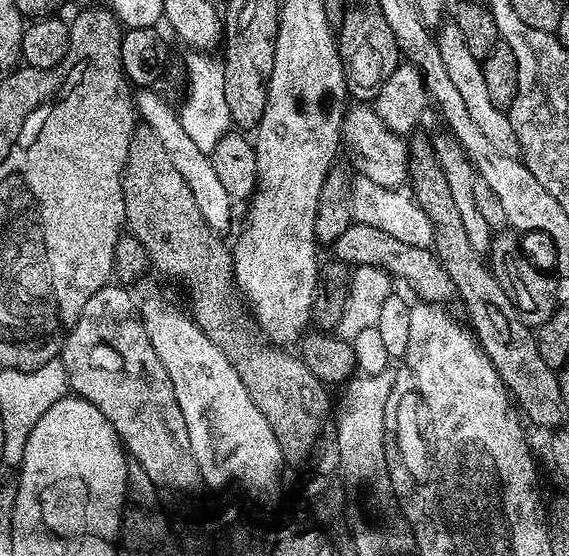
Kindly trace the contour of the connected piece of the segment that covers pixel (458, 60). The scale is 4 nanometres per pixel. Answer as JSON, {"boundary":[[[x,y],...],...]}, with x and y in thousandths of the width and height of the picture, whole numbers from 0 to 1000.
{"boundary":[[[779,40],[768,58],[766,76],[773,103],[780,106],[780,124],[787,131],[787,140],[815,180],[815,191],[822,196],[822,205],[830,210],[837,232],[844,232],[844,239],[851,239],[851,246],[858,246],[861,259],[882,279],[909,281],[914,266],[907,254],[907,232],[900,232],[895,205],[884,194],[865,189],[865,174],[858,174],[858,160],[851,147],[847,115],[830,103],[830,95],[822,95],[819,63],[807,52],[803,40]]]}

